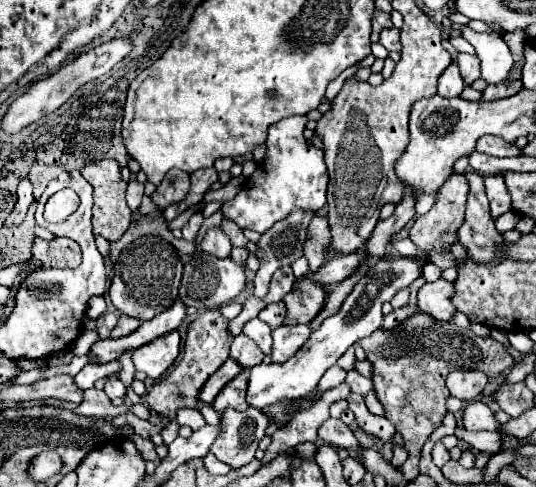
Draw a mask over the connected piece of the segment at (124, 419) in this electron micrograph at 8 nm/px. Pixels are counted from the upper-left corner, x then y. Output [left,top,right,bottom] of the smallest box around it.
[104,412,165,438]

